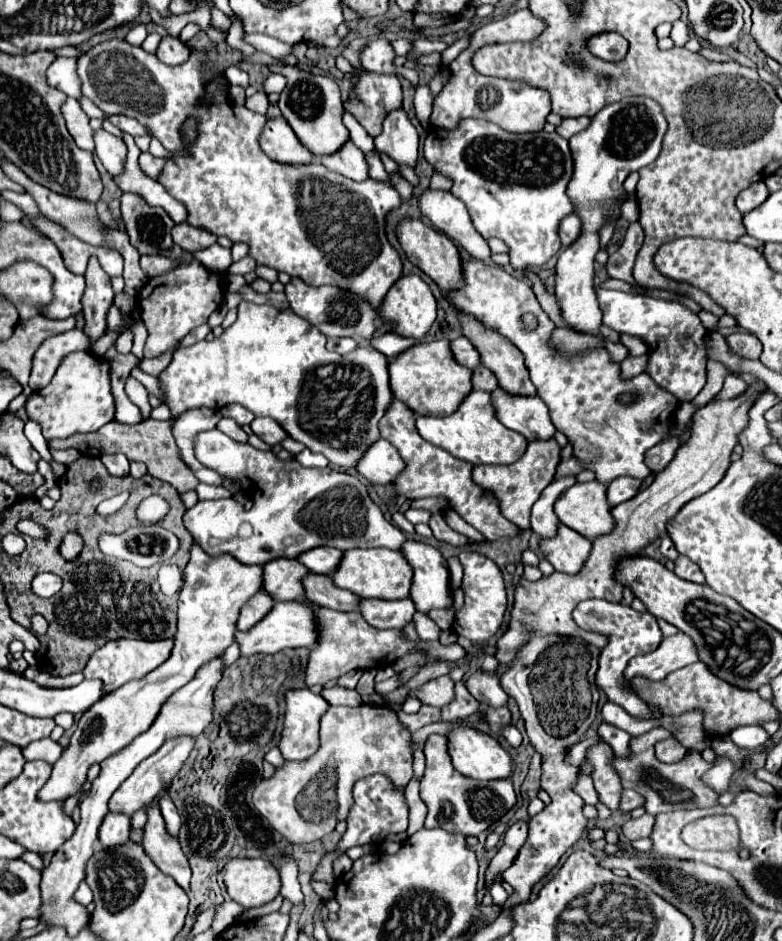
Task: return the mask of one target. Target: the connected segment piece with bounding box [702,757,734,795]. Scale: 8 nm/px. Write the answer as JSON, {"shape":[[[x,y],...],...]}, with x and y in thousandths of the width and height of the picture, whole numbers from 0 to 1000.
{"shape":[[[923,804],[923,807],[918,807],[918,811],[898,826],[898,830],[921,845],[921,843],[928,843],[928,841],[931,841],[936,819],[939,819],[936,809],[928,807],[928,804]]]}

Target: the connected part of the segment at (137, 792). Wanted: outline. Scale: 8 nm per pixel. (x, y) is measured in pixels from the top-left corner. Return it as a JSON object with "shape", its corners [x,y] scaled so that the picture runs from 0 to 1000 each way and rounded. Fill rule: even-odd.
{"shape":[[[228,783],[228,785],[220,785],[220,787],[212,787],[207,792],[207,796],[202,796],[194,804],[184,807],[174,817],[171,821],[148,838],[148,843],[141,847],[141,862],[156,862],[156,864],[164,864],[169,866],[171,862],[176,862],[184,853],[192,853],[197,851],[205,841],[210,838],[212,832],[220,830],[220,826],[230,819],[233,811],[238,809],[238,804],[243,802],[246,798],[246,792],[248,792],[248,785],[246,783]]]}

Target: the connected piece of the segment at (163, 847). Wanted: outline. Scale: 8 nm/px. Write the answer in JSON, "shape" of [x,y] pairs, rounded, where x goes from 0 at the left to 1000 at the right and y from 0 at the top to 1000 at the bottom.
{"shape":[[[199,851],[192,853],[189,858],[189,872],[184,877],[182,898],[207,928],[223,932],[223,936],[235,947],[243,945],[243,932],[246,932],[246,923],[240,919],[243,915],[238,915],[238,909],[233,906],[228,892],[212,885],[212,875],[205,866]]]}

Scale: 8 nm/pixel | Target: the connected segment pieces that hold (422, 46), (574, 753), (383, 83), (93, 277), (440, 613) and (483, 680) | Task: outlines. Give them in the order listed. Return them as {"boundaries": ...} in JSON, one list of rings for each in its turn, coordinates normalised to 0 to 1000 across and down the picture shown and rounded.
{"boundaries":[[[[535,41],[529,44],[529,54],[522,58],[522,63],[535,63],[540,56],[552,56],[552,54],[568,54],[575,48],[568,44],[552,44],[552,41]]],[[[766,781],[746,785],[729,796],[724,810],[742,816],[749,797],[758,792],[763,792],[769,787],[770,784]]],[[[465,78],[453,105],[442,107],[440,114],[473,143],[483,143],[494,122],[504,116],[514,116],[514,92],[509,82]]],[[[118,275],[111,282],[107,294],[110,294],[110,309],[105,316],[107,326],[105,333],[110,339],[107,354],[113,354],[115,362],[120,365],[136,352],[136,330],[146,320],[146,309],[141,303],[141,294],[130,288],[128,279]]],[[[575,641],[570,647],[552,647],[550,651],[545,651],[552,660],[558,660],[558,664],[560,666],[568,666],[568,671],[570,668],[575,668],[575,664],[578,664],[578,660],[581,660],[581,641]]],[[[614,711],[604,717],[598,717],[596,719],[596,732],[616,749],[639,751],[650,745],[650,739],[639,732],[639,722],[634,715],[621,715]]]]}

